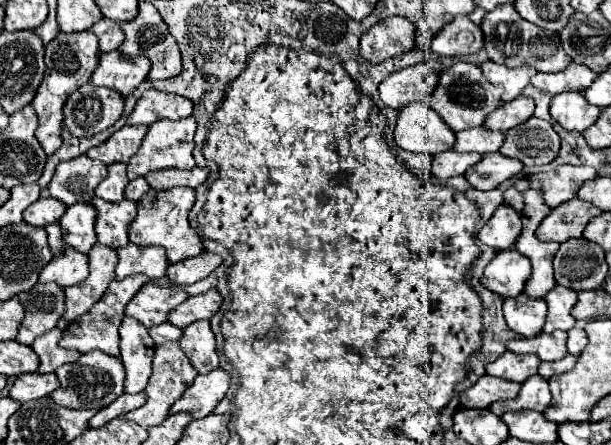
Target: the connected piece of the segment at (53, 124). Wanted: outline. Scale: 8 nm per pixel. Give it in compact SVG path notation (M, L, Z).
M61 31L49 45L45 45L47 73L45 73L31 105L33 105L35 113L39 115L37 137L39 137L39 143L43 145L47 155L51 155L61 145L63 105L65 105L67 97L75 89L79 89L83 83L89 81L97 63L99 63L99 47L97 47L97 35L93 31L79 31L79 33L63 33Z

